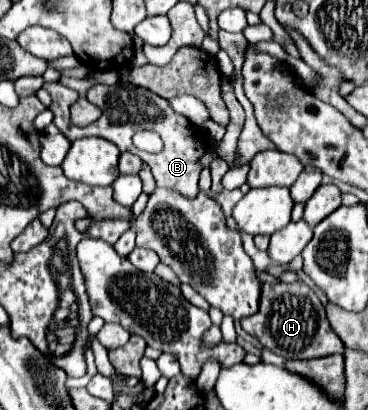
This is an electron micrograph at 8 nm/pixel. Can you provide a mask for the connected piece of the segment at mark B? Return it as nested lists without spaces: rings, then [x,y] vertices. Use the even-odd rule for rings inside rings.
[[[44,83],[42,87],[52,97],[50,111],[54,113],[56,127],[70,141],[82,139],[82,137],[102,137],[102,139],[108,139],[108,141],[116,143],[120,151],[130,151],[130,153],[138,155],[144,163],[148,163],[148,167],[152,169],[152,175],[154,175],[158,187],[172,189],[172,191],[176,191],[176,193],[180,193],[182,197],[188,197],[188,199],[196,197],[196,193],[198,193],[198,175],[202,171],[200,157],[206,153],[208,145],[206,145],[204,135],[196,127],[192,127],[192,123],[184,115],[172,111],[170,103],[164,97],[160,97],[160,95],[156,95],[156,93],[152,93],[152,91],[144,89],[144,87],[136,87],[132,83],[130,85],[128,83],[96,85],[96,87],[92,87],[88,91],[86,97],[88,97],[90,103],[94,103],[94,105],[98,105],[102,109],[102,117],[96,123],[88,125],[88,127],[76,127],[70,121],[70,111],[68,109],[70,109],[72,103],[78,101],[78,93],[74,89],[68,89],[68,87],[60,85],[60,83]],[[144,129],[156,131],[162,137],[162,141],[164,141],[164,151],[162,153],[158,153],[158,155],[144,153],[144,151],[138,151],[132,145],[132,135],[136,131],[144,131]]]

